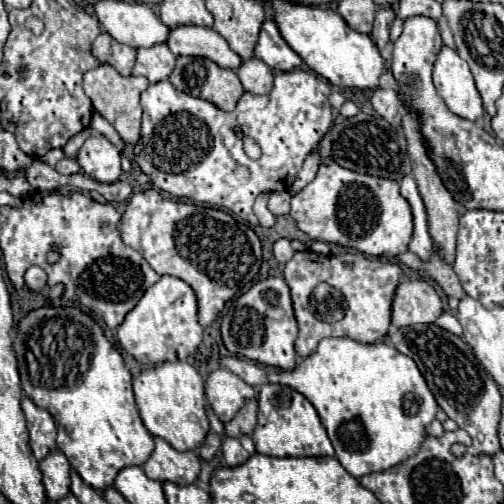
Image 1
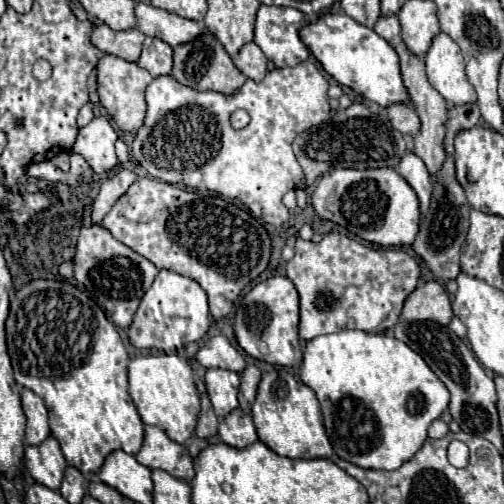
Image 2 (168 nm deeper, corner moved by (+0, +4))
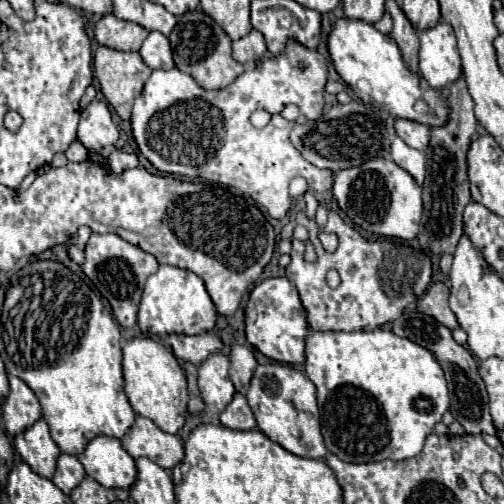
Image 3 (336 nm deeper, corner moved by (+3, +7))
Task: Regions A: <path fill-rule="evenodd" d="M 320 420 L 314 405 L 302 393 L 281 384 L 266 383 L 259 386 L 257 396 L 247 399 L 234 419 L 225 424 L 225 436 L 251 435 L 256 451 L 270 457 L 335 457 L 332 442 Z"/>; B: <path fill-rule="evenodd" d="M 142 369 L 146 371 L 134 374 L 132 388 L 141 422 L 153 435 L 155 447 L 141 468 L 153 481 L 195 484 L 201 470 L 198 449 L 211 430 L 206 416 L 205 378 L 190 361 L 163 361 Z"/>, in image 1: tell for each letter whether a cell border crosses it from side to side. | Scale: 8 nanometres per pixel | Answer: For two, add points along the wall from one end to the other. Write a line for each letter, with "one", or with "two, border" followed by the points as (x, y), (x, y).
A: two, border (256, 397), (256, 424), (251, 436)
B: two, border (153, 436), (165, 439), (177, 450), (194, 449), (197, 451)

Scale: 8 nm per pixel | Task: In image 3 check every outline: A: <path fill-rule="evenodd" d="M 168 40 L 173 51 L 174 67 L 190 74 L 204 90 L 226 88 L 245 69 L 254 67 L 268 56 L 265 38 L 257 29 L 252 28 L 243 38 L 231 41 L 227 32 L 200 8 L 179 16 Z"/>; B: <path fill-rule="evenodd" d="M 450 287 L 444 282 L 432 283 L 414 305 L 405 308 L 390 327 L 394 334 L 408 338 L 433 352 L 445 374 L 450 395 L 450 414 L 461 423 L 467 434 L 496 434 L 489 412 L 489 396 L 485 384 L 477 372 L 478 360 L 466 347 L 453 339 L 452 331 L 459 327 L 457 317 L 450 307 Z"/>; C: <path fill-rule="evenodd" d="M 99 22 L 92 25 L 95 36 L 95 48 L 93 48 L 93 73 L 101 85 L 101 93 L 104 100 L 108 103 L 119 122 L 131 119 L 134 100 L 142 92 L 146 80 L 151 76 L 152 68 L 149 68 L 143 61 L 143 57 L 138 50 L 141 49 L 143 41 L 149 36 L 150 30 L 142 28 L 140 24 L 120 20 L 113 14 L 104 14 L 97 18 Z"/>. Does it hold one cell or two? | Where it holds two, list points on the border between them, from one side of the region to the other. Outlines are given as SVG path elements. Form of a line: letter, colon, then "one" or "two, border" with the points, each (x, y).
A: two, border (232, 41), (231, 54), (246, 68)
B: two, border (415, 304), (419, 311), (427, 313), (452, 330)
C: two, border (97, 45), (107, 45), (123, 51), (137, 51)

